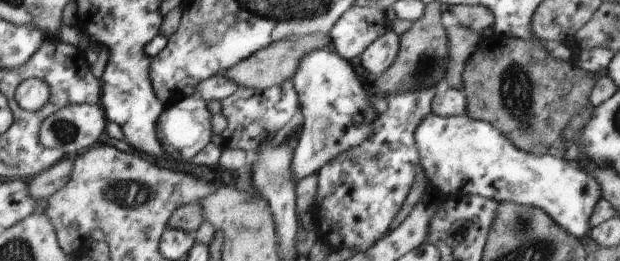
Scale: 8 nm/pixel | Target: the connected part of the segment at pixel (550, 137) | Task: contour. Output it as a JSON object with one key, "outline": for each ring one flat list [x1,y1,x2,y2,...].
{"outline":[[520,37,502,38,498,45,486,50,476,50,466,60,462,70,462,89,468,97,466,113,474,120,488,121,504,138,510,140,518,150,530,154,548,154,550,146,561,139,564,126,590,102,590,94,598,76,595,72,584,70,567,62,558,62,548,54,546,46,538,40]]}

